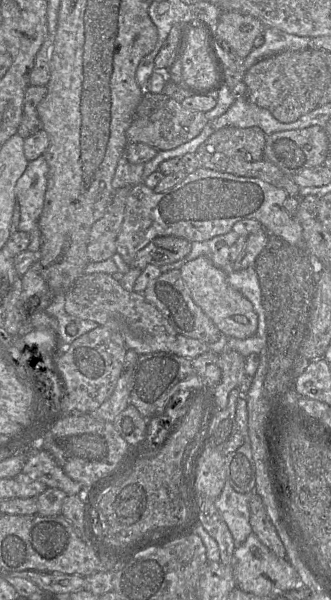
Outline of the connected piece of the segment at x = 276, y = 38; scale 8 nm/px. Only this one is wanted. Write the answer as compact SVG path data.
M265 28L263 35L265 38L264 43L260 47L253 48L244 59L246 70L260 60L278 53L314 48L311 37L289 34L276 28Z

